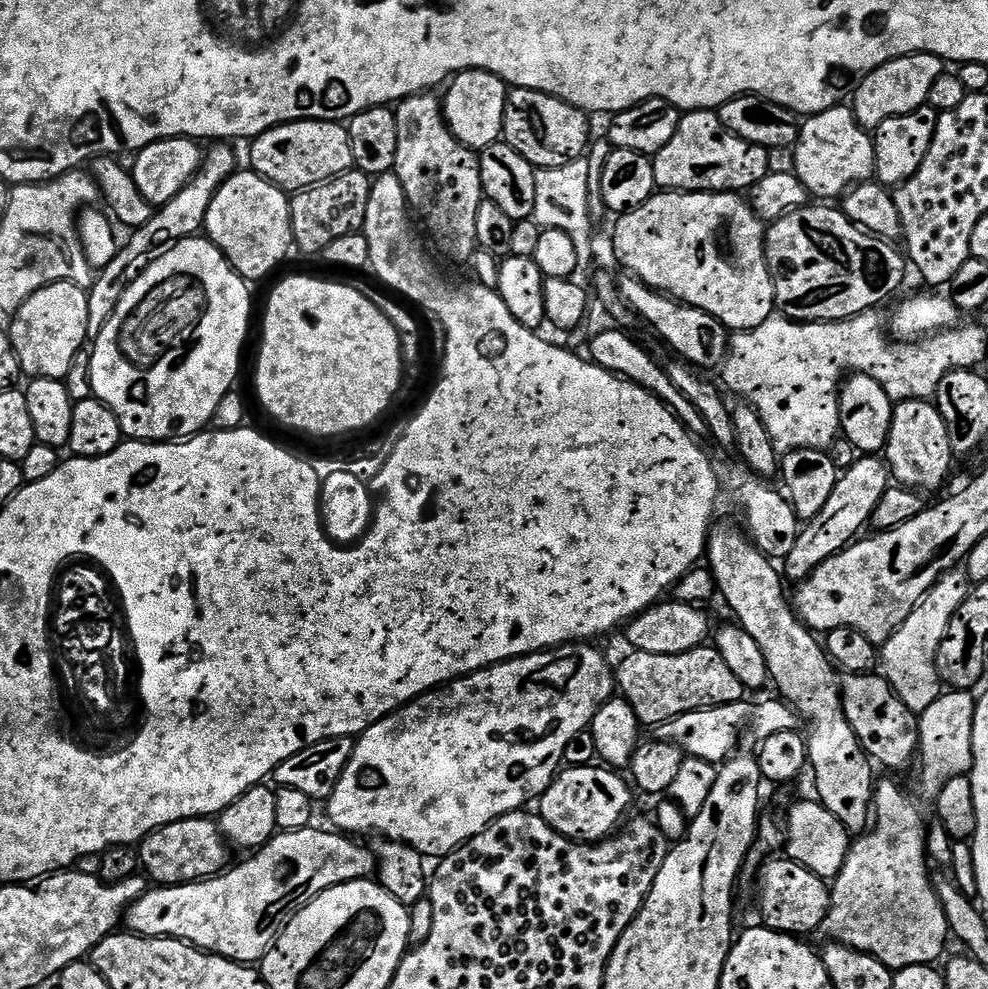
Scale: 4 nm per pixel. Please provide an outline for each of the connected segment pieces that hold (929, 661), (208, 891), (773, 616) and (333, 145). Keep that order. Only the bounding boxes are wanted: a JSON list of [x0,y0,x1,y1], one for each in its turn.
[[879,570,970,714],[126,826,378,965],[706,523,874,834],[250,120,354,194]]

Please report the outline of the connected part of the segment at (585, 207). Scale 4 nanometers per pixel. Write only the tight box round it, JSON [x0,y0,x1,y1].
[532,159,594,258]

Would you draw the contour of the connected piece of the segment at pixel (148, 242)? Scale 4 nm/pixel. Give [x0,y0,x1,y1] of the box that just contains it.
[86,142,238,342]

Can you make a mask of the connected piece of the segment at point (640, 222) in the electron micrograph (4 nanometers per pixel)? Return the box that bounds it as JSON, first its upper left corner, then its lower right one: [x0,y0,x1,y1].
[612,190,777,332]

